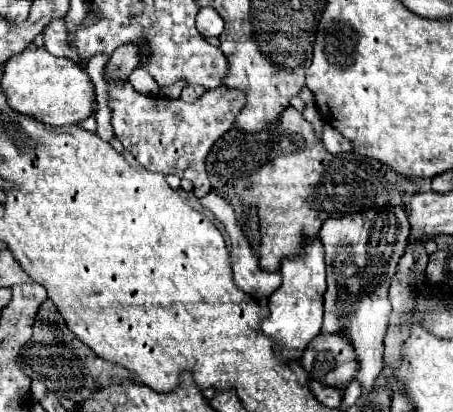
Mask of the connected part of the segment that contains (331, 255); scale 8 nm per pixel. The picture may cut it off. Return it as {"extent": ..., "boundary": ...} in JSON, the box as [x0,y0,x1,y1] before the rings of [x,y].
{"extent":[319,206,411,392],"boundary":[[[383,206],[381,210],[365,210],[323,222],[319,240],[325,246],[327,264],[327,292],[325,316],[321,334],[343,334],[351,340],[359,374],[357,382],[363,392],[371,392],[379,372],[383,370],[383,338],[387,334],[387,320],[391,304],[387,290],[393,274],[397,272],[399,258],[409,244],[411,226],[401,206]]]}

